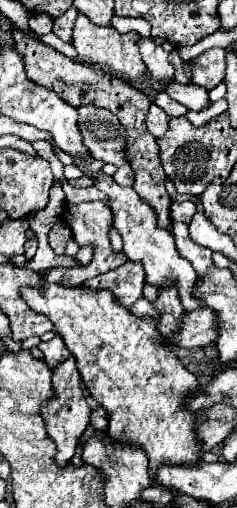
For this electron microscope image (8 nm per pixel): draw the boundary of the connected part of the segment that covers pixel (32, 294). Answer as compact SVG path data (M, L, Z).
M41 278L43 288L23 288L23 300L39 314L45 314L57 328L59 336L67 344L69 352L77 360L77 368L81 372L83 382L87 384L91 396L99 406L109 412L109 428L107 432L121 442L131 440L149 456L149 472L155 480L155 470L161 464L195 464L201 460L199 450L201 442L195 436L195 414L183 410L183 400L199 388L195 374L185 370L185 366L177 360L177 356L161 344L157 320L155 318L137 318L127 308L119 306L111 292L91 292L83 286L65 288L61 284L49 284Z

